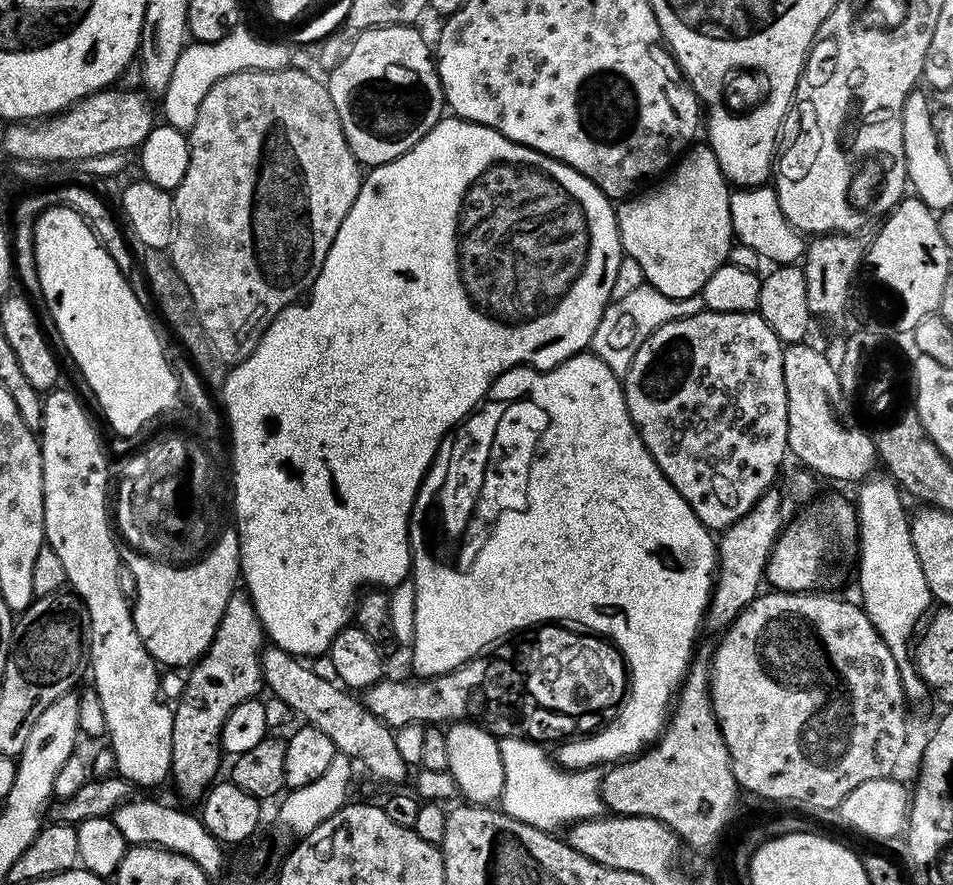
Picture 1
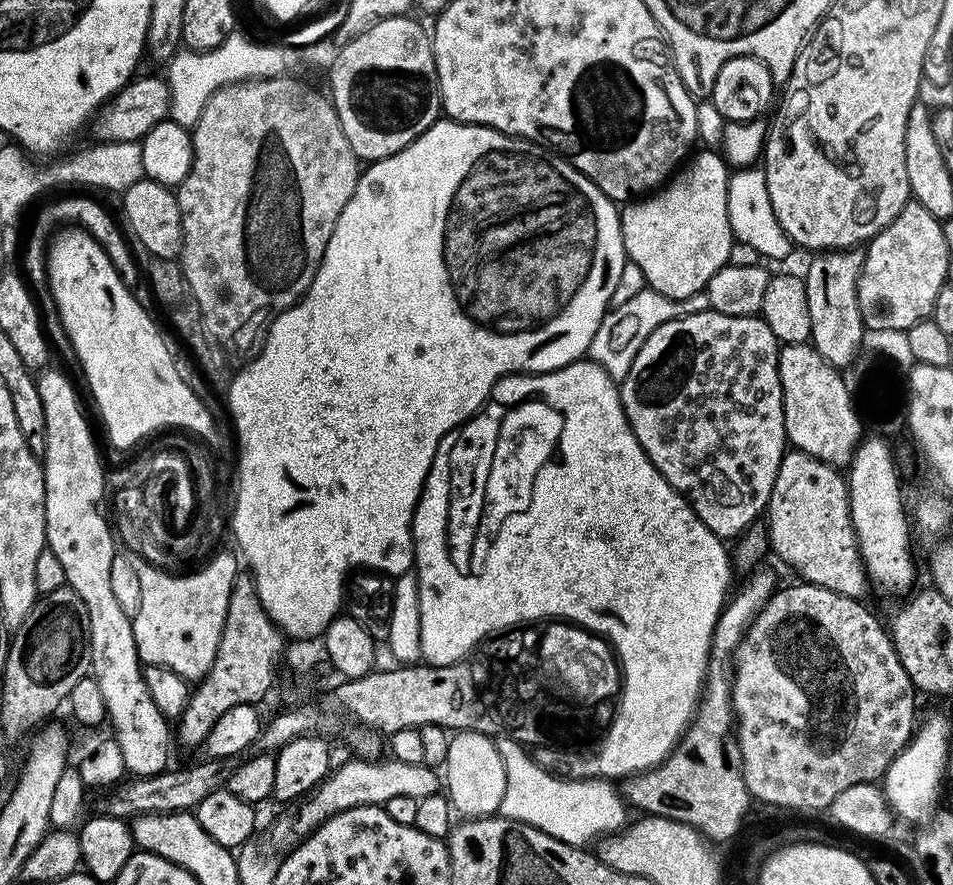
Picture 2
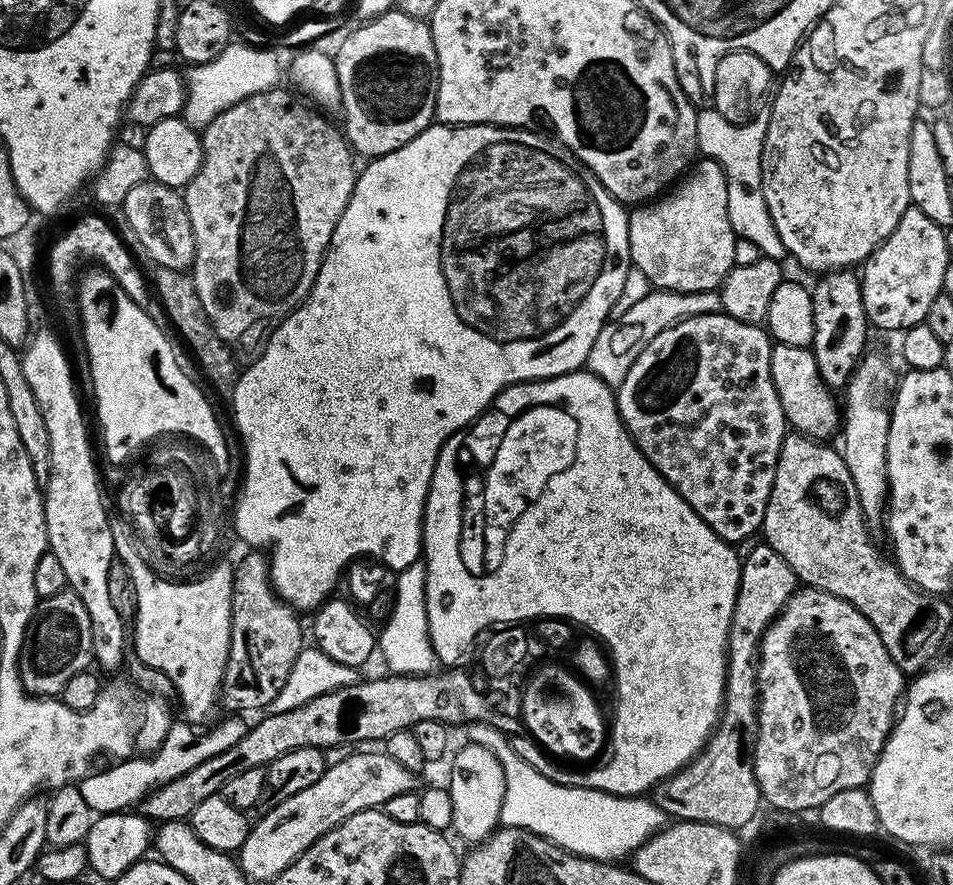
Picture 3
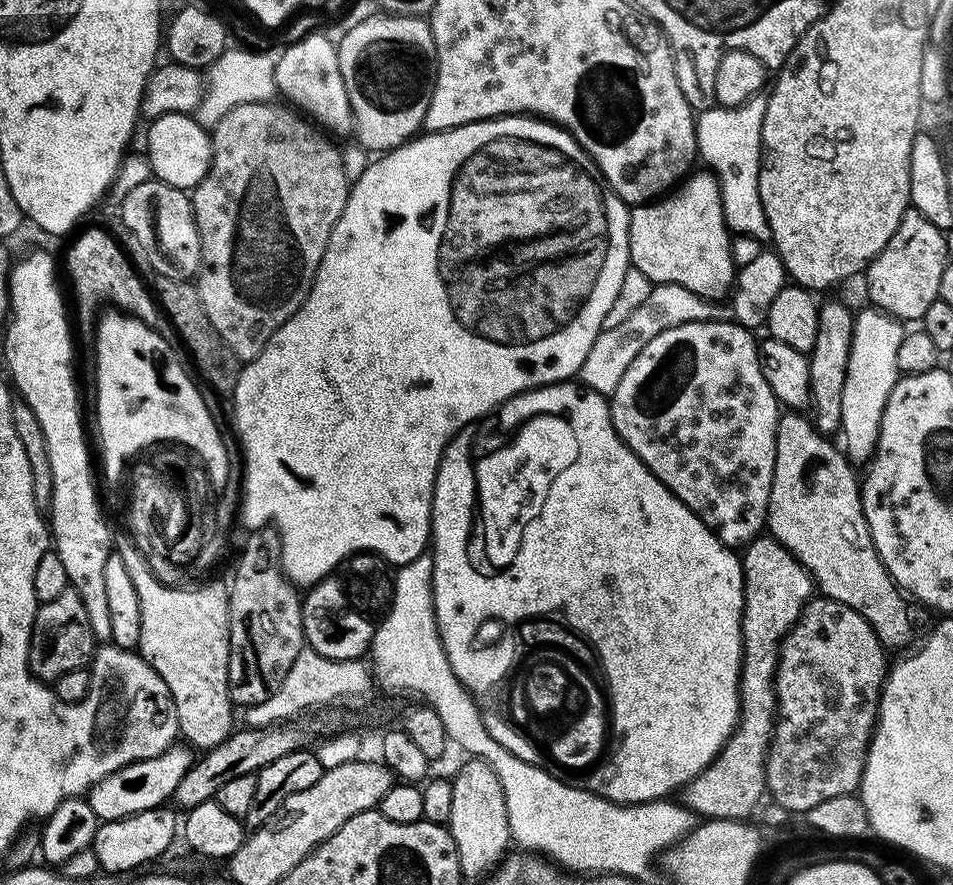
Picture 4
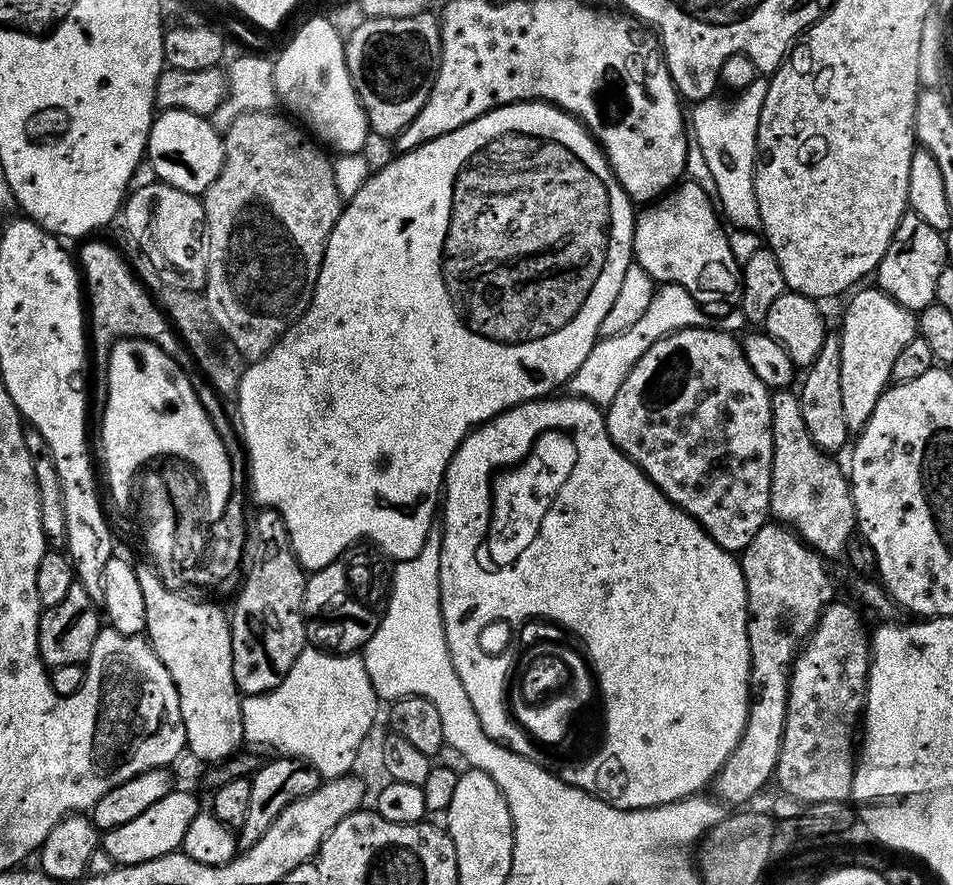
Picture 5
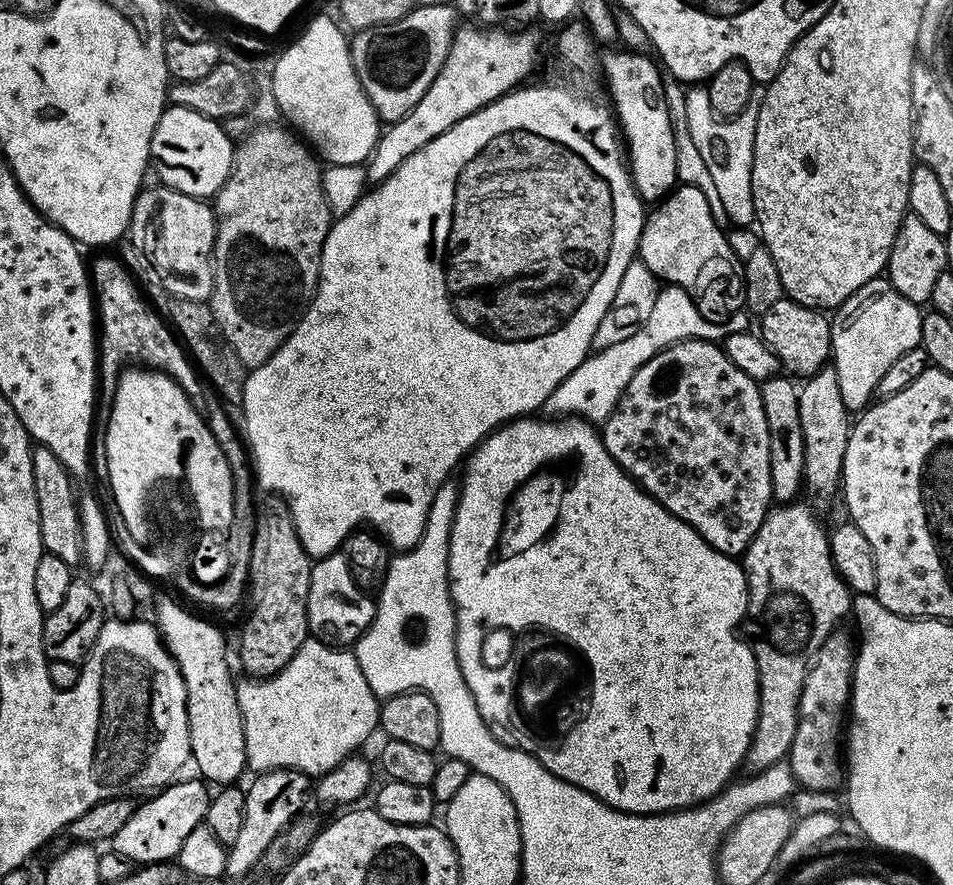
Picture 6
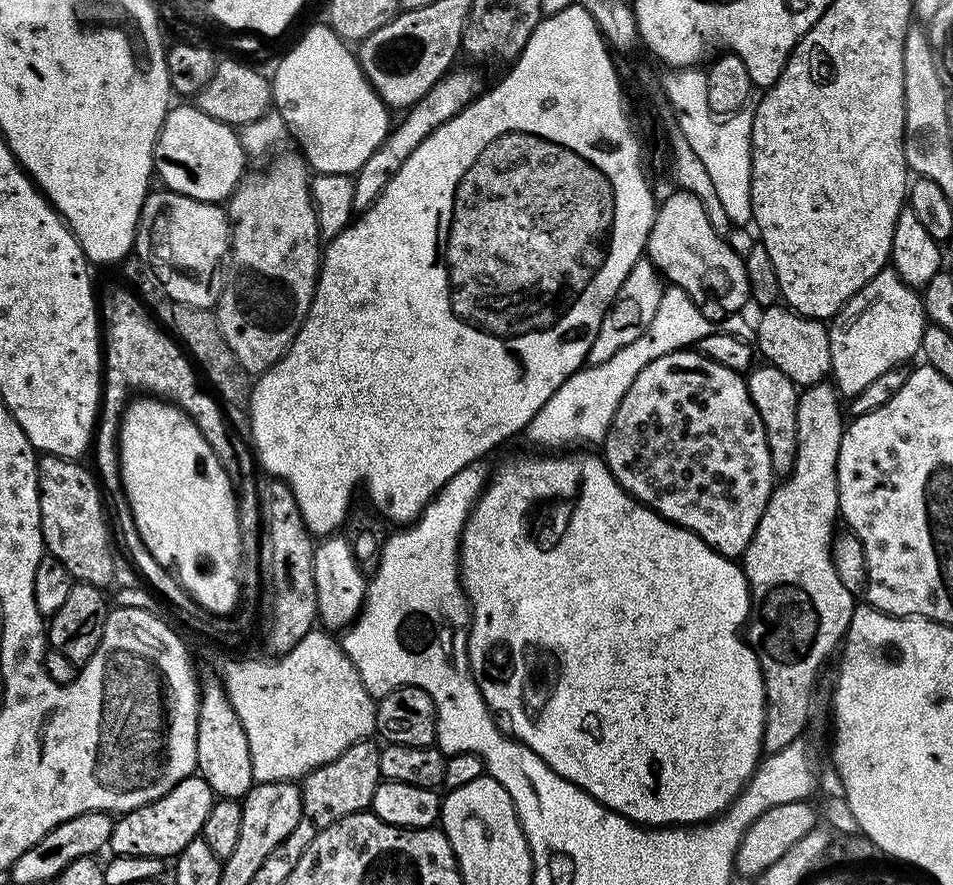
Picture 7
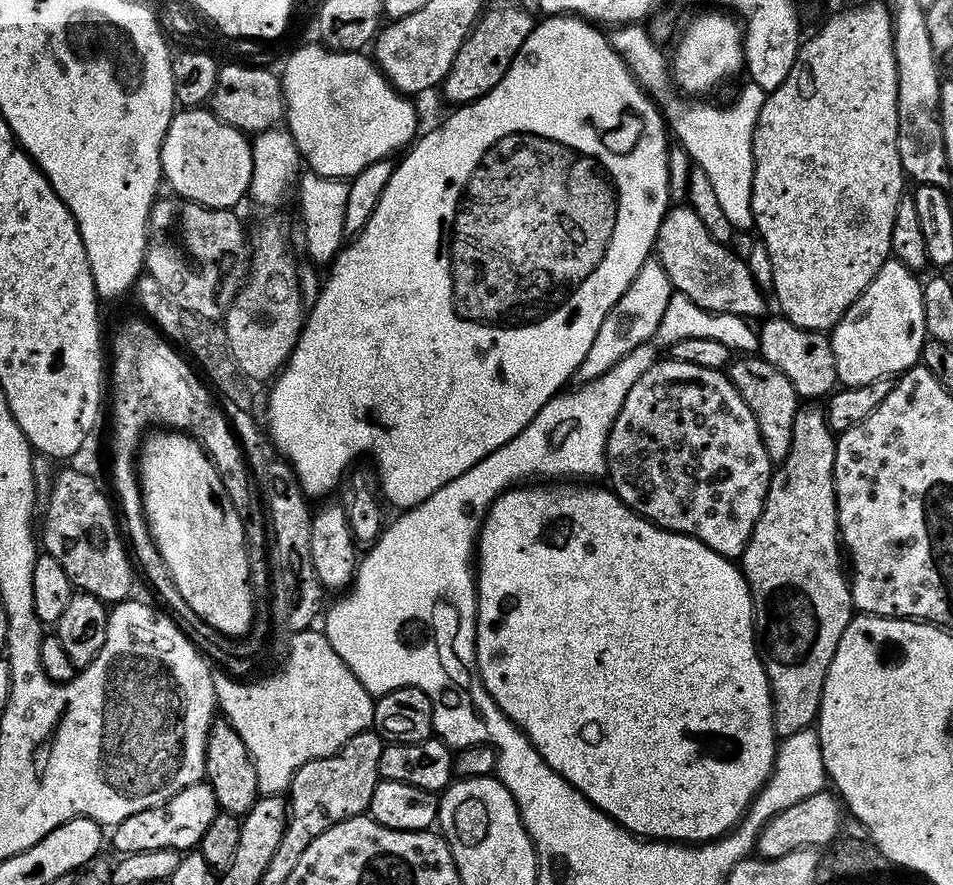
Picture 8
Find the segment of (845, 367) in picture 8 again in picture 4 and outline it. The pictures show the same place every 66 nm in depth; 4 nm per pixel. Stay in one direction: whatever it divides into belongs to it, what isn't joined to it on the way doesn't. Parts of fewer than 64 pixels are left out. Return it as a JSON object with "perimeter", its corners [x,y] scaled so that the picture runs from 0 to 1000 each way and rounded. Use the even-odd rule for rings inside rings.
{"perimeter":[[[918,346],[910,347],[897,354],[892,409],[888,414],[888,436],[884,436],[884,477],[880,492],[886,493],[885,510],[898,527],[914,520],[919,511],[930,454],[946,424],[942,418],[942,391],[951,374],[950,367],[940,358],[924,353]]]}

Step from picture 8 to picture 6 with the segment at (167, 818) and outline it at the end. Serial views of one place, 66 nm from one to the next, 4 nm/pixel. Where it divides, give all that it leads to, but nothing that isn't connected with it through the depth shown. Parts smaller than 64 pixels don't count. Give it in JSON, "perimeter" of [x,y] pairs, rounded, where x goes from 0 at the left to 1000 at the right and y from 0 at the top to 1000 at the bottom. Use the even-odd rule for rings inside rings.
{"perimeter":[[[186,880],[175,890],[167,892],[156,898],[152,908],[144,907],[139,914],[136,924],[128,929],[128,938],[120,942],[115,950],[116,962],[130,968],[140,977],[165,976],[171,972],[184,973],[191,960],[191,951],[209,931],[214,930],[214,921],[218,914],[220,890],[213,880]]]}

